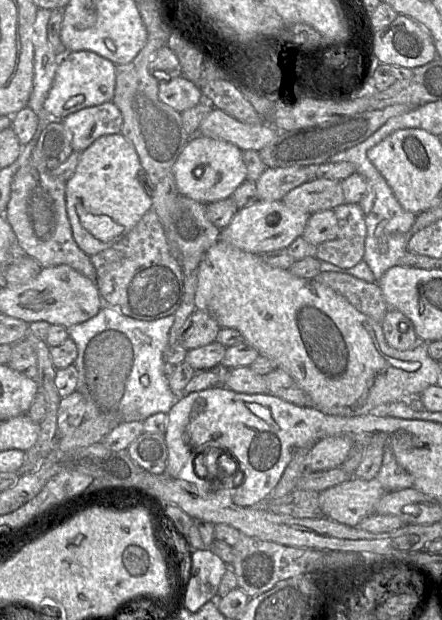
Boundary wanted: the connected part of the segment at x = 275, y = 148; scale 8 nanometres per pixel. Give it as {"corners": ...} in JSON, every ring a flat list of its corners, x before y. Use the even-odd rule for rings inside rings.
{"corners":[[395,104,383,109,368,110,338,121,324,122,291,131,278,131,278,136,258,153,266,168,319,166,328,162,334,155,362,143,390,118,408,113,416,107,418,106]]}

